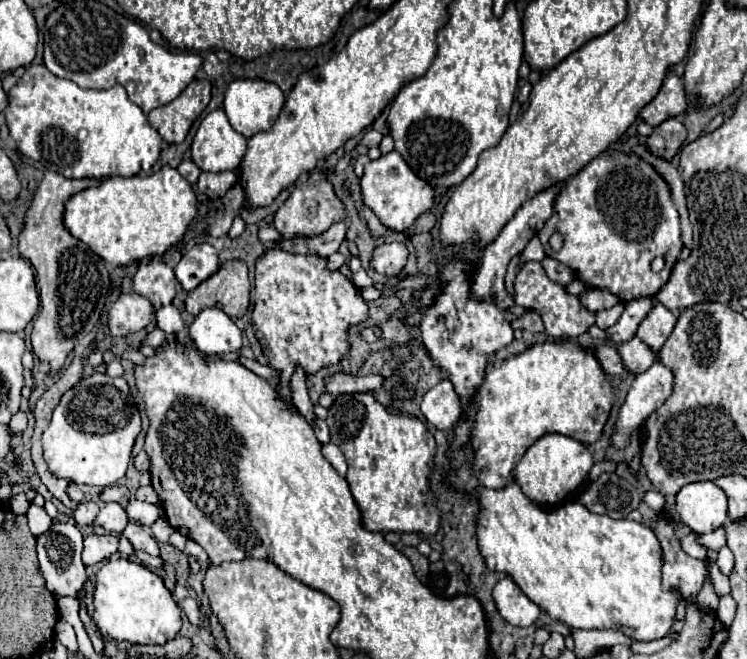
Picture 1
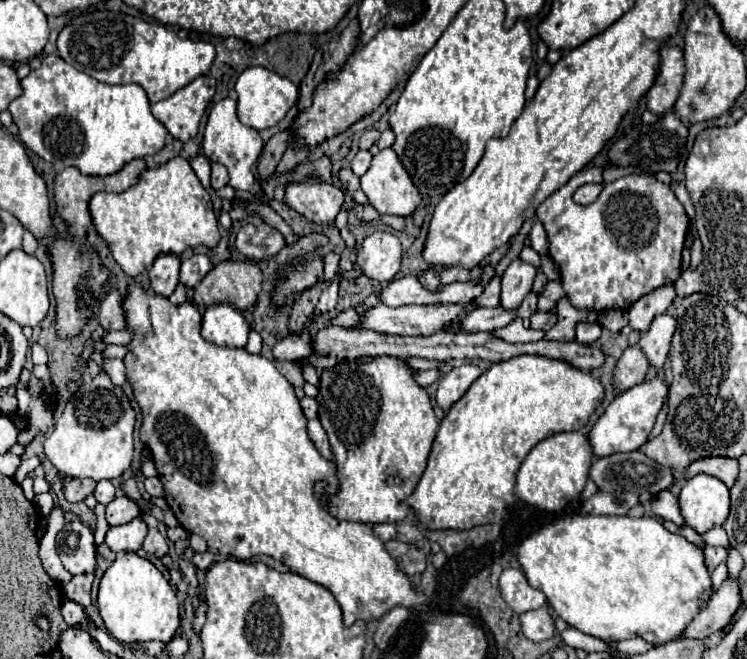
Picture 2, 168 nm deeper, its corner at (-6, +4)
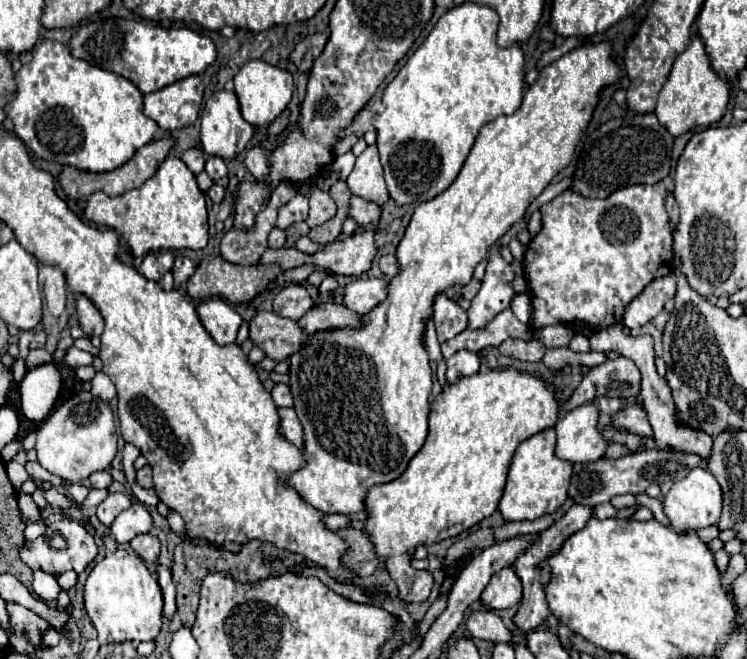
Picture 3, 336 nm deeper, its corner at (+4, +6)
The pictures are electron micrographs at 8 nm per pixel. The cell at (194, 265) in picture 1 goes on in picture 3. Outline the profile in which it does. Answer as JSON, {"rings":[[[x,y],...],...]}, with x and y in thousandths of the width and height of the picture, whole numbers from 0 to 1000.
{"rings":[[[236,390],[233,405],[230,405],[230,414],[233,414],[233,432],[236,432],[236,436],[246,432],[246,429],[254,423],[254,417],[257,417],[260,411],[262,411],[262,402],[260,402],[252,390]]]}

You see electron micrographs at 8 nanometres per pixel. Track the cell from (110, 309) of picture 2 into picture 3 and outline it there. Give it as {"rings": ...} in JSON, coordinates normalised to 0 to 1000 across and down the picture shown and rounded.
{"rings":[[[112,448],[102,451],[102,475],[104,475],[107,496],[115,508],[137,508],[139,484],[118,451],[112,451]]]}

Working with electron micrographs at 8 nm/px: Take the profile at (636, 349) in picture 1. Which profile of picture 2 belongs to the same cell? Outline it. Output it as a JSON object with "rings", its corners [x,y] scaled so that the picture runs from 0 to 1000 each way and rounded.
{"rings":[[[854,524],[838,527],[822,560],[822,584],[827,590],[838,593],[838,590],[859,581],[865,575],[867,557],[870,557],[867,545]]]}

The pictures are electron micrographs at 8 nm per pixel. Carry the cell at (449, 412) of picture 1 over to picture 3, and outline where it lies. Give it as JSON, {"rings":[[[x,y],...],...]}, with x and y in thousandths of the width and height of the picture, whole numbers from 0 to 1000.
{"rings":[[[624,530],[608,536],[597,551],[600,551],[600,566],[597,566],[600,581],[610,581],[618,569],[621,572],[635,569],[635,566],[640,566],[640,557],[643,557],[640,539],[632,533],[624,533]]]}

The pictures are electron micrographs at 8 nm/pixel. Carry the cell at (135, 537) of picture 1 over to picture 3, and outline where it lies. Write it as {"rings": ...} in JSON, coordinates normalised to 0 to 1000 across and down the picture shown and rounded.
{"rings":[[[201,809],[195,812],[182,812],[174,821],[174,830],[182,836],[182,842],[195,854],[195,857],[206,857],[214,839],[214,821],[209,815],[203,815]]]}

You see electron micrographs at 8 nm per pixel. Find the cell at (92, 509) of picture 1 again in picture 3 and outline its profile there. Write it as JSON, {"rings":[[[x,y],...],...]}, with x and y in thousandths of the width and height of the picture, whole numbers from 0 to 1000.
{"rings":[[[129,715],[120,721],[120,733],[123,733],[123,739],[131,739],[131,742],[145,739],[150,733],[150,721],[145,715]]]}

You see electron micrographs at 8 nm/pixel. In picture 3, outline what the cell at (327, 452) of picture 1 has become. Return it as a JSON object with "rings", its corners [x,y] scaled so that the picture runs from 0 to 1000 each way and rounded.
{"rings":[[[372,621],[372,630],[375,630],[375,648],[372,648],[372,657],[388,669],[391,675],[396,675],[399,681],[404,678],[404,645],[394,627],[394,621]]]}

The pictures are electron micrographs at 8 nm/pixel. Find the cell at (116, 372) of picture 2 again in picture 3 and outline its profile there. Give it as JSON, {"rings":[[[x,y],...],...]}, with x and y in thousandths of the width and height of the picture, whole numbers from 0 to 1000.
{"rings":[[[131,563],[126,569],[126,575],[123,575],[123,599],[131,602],[134,608],[150,608],[155,602],[153,581],[150,581],[150,575],[142,566]]]}

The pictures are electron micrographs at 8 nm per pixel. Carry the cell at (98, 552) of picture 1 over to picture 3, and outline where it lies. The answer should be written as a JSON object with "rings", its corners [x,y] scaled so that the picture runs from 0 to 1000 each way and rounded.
{"rings":[[[179,760],[174,766],[174,772],[163,775],[155,791],[150,794],[147,806],[150,806],[150,815],[158,821],[158,824],[171,824],[174,818],[179,818],[182,812],[187,809],[198,809],[203,803],[206,791],[203,791],[203,781],[201,775],[195,772],[193,763],[187,760]]]}

